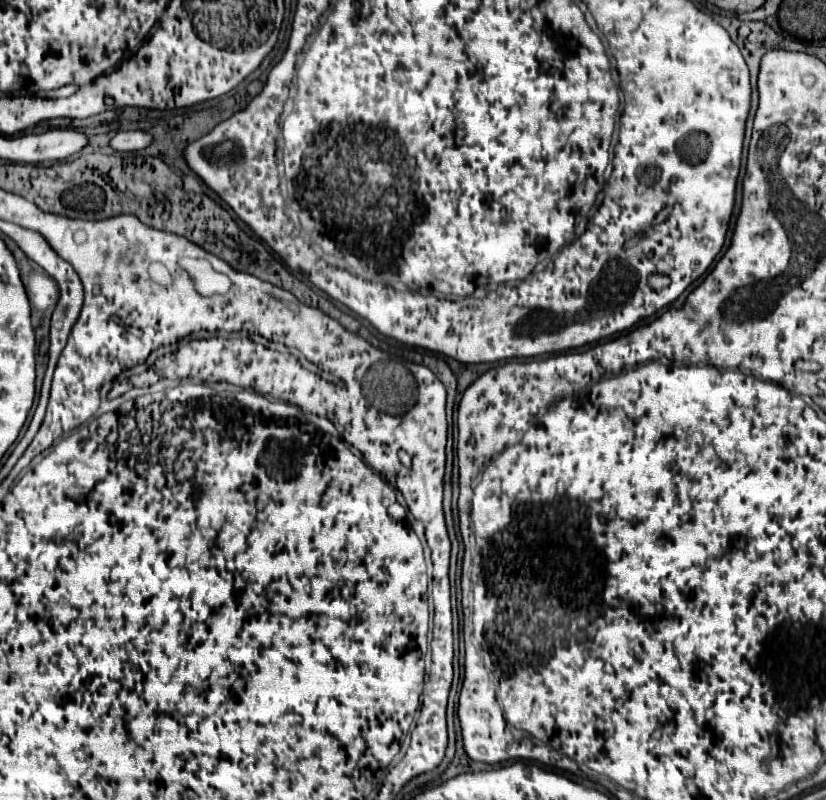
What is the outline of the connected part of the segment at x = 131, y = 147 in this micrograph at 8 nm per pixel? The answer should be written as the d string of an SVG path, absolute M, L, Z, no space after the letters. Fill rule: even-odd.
M118 131L111 139L111 147L117 151L137 151L151 143L151 137L143 131Z

